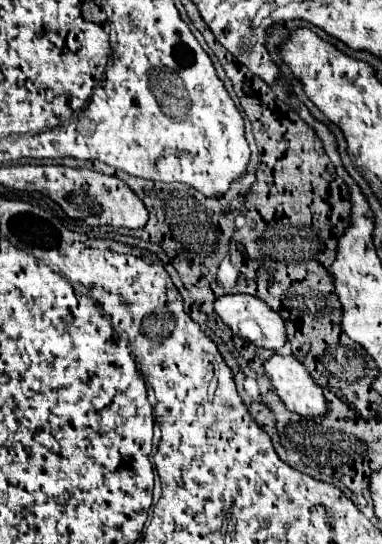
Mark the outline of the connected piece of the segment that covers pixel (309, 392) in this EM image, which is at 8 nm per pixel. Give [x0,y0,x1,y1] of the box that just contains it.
[264,354,328,418]

